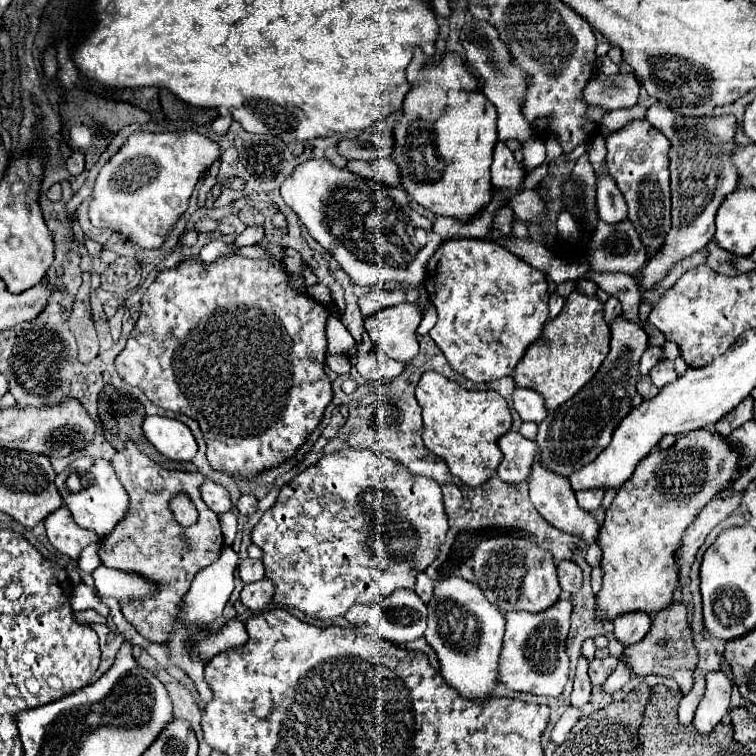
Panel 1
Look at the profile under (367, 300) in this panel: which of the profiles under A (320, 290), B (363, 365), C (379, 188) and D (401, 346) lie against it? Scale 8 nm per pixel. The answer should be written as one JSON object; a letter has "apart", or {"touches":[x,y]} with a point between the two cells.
{"A":"apart","B":"apart","C":{"touches":[378,286]},"D":{"touches":[383,308]}}

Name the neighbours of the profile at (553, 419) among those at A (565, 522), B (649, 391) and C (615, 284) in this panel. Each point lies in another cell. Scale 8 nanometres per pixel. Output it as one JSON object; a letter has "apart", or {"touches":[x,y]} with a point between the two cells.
{"A":{"touches":[552,470]},"B":{"touches":[636,383]},"C":{"touches":[632,321]}}

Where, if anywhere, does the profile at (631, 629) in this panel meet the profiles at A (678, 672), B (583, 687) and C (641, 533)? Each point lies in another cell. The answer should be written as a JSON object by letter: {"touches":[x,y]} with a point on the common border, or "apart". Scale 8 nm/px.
{"A":{"touches":[644,635]},"B":"apart","C":{"touches":[634,611]}}

